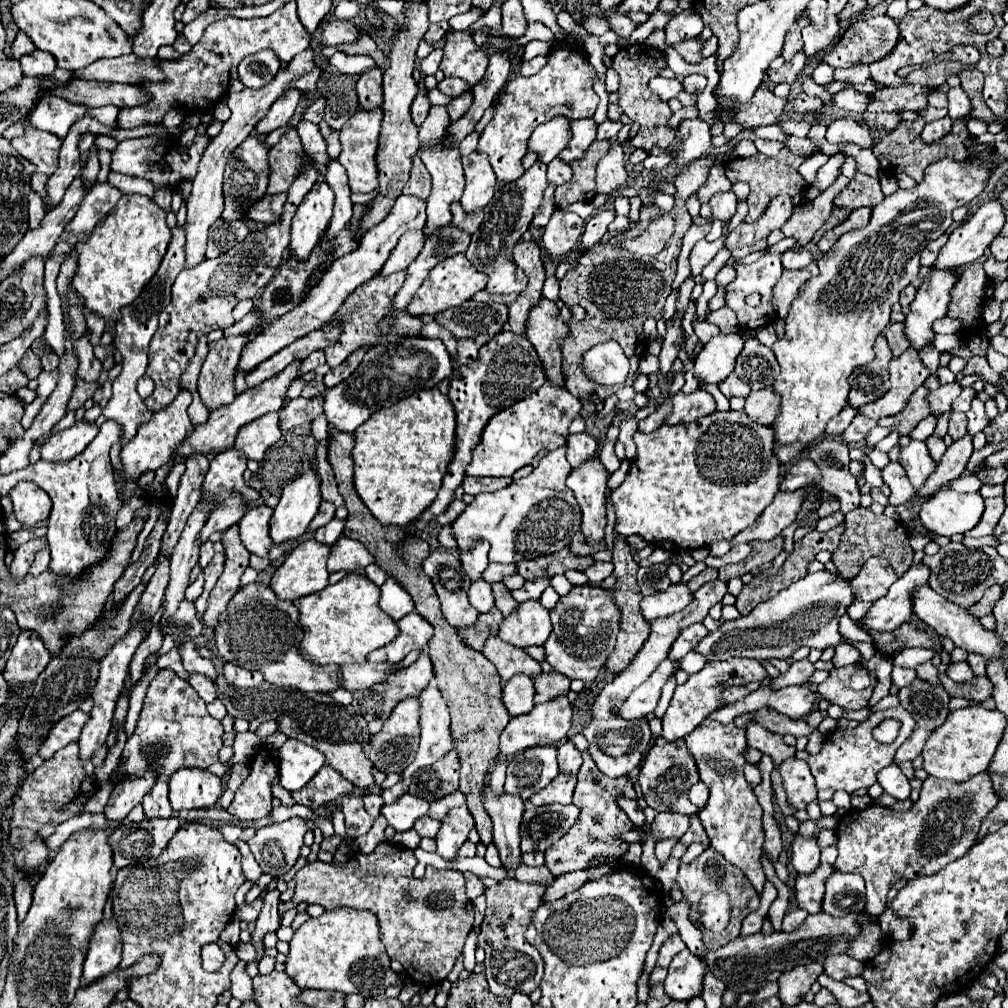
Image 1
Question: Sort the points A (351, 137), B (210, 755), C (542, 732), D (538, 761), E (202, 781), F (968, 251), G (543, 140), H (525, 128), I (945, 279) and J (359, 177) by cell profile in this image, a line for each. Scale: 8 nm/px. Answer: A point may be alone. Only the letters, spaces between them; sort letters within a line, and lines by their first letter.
A J
B
C
D
E
F
G
H
I

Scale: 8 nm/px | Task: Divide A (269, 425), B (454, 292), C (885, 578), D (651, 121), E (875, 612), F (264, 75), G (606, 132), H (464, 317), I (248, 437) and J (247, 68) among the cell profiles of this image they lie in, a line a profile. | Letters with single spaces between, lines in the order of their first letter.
A I
B
C
D
E
F J
G
H

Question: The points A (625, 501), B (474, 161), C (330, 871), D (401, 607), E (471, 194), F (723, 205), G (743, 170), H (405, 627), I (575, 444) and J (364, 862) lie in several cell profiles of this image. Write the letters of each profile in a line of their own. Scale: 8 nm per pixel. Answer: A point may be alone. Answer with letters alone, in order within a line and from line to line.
A
B E
C J
D
F
G
H
I

